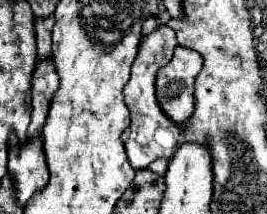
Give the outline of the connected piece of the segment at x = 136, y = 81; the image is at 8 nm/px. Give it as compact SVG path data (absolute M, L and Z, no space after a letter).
M159 26L153 34L145 36L143 42L139 44L139 54L131 66L131 80L127 82L123 94L125 94L125 104L131 110L131 134L129 140L125 142L127 158L135 170L147 168L153 160L157 158L171 158L179 146L181 138L181 126L173 122L159 106L155 98L155 82L157 82L157 72L167 66L167 62L173 56L173 50L177 46L177 36L175 30L169 26Z

